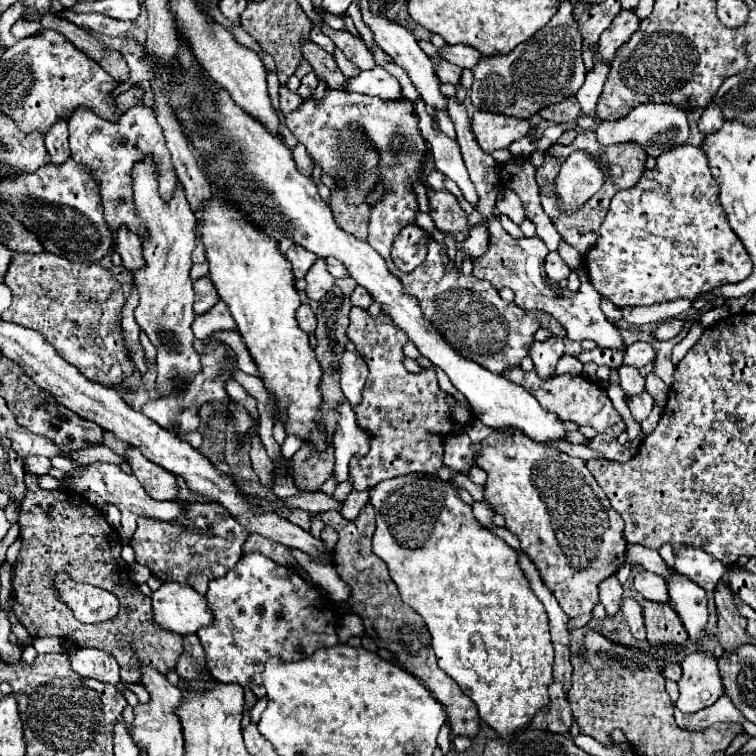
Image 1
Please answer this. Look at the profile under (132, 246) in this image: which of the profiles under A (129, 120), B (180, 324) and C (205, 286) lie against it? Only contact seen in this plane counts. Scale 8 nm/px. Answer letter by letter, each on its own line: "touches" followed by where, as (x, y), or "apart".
A: touches (129, 230)
B: touches (142, 256)
C: apart

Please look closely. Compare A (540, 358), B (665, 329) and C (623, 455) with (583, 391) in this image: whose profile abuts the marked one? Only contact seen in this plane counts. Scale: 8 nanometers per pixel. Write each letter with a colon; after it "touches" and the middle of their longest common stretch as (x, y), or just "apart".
A: touches (542, 378)
B: apart
C: touches (608, 434)

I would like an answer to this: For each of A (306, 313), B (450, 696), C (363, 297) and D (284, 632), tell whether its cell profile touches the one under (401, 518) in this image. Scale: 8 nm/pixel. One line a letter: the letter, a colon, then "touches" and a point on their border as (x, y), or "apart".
A: apart
B: touches (419, 614)
C: apart
D: apart

